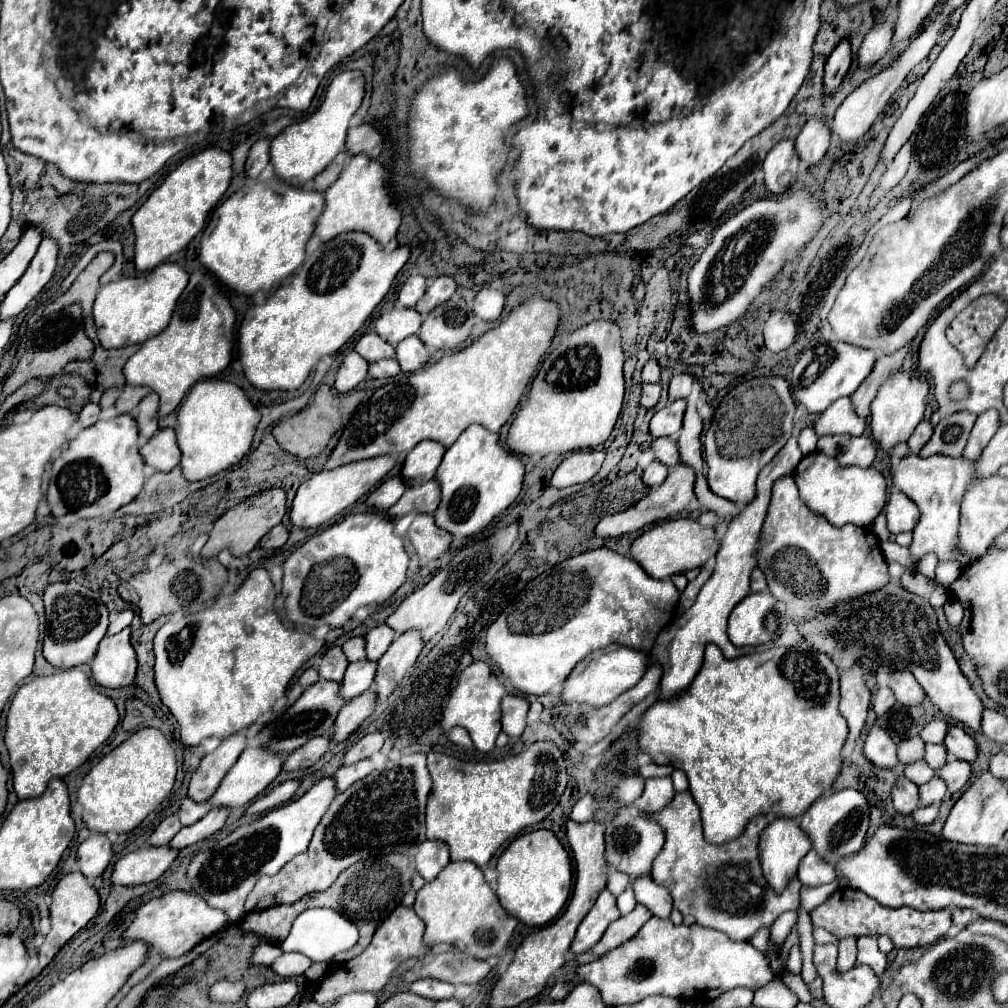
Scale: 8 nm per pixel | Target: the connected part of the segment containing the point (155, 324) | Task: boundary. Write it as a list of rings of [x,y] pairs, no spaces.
[[[161,263],[153,271],[139,277],[121,277],[113,283],[103,285],[93,303],[93,321],[101,347],[121,349],[127,345],[139,345],[149,337],[161,333],[167,327],[187,281],[189,275],[179,265]]]

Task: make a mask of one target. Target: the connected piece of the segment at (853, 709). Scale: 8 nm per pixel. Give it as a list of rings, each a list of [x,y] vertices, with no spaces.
[[[857,661],[857,665],[853,665],[853,669],[841,671],[841,705],[839,705],[839,711],[849,723],[849,739],[845,745],[845,753],[851,751],[853,741],[859,737],[859,733],[865,725],[869,699],[871,699],[871,693],[865,685],[865,667]]]

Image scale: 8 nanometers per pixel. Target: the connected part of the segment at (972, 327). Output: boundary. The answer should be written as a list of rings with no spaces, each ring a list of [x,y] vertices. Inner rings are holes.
[[[983,295],[975,299],[967,309],[963,309],[949,325],[947,337],[955,345],[969,367],[985,351],[989,339],[1003,323],[1007,315],[1007,303],[995,295]]]

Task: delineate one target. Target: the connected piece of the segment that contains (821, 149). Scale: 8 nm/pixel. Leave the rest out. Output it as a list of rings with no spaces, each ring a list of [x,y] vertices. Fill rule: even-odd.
[[[809,119],[795,139],[795,153],[803,163],[813,167],[823,159],[829,139],[831,131],[827,129],[827,123],[821,119]]]

